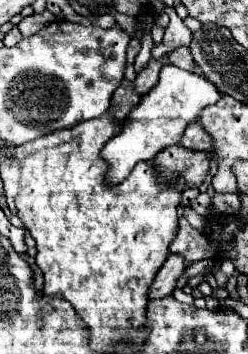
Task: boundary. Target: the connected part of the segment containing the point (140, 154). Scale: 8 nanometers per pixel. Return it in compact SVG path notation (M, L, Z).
M167 64L159 74L159 82L127 114L123 130L117 136L113 136L101 152L101 158L109 164L105 176L107 186L117 186L119 182L123 182L123 178L129 176L137 162L153 160L157 152L161 152L163 148L177 144L179 136L183 134L183 128L187 128L187 124L197 122L197 114L205 106L215 104L219 98L219 90L203 76Z

